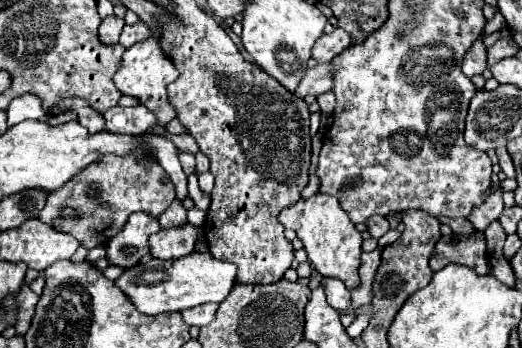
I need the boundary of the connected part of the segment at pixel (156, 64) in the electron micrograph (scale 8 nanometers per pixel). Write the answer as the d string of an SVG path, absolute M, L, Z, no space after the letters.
M150 36L148 40L142 40L142 42L136 42L134 46L130 46L126 52L124 52L124 60L122 60L122 66L120 70L116 72L114 76L114 84L116 88L126 94L126 96L134 96L138 98L138 102L142 106L146 106L158 120L160 126L166 126L170 120L176 118L176 110L170 106L170 100L168 100L168 92L166 92L166 86L170 82L174 82L178 78L178 70L174 68L174 64L164 56L164 52L160 50L158 46L158 38L156 36Z

